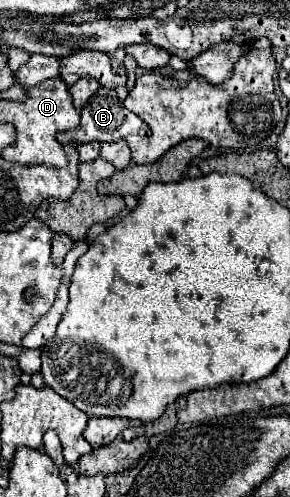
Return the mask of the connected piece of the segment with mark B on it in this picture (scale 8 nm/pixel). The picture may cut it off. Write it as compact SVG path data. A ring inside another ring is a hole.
M99 87L97 93L83 105L81 123L73 133L73 143L115 143L127 139L131 133L149 135L149 127L137 115L123 107L115 91Z

